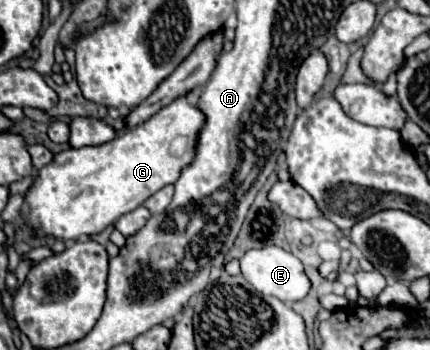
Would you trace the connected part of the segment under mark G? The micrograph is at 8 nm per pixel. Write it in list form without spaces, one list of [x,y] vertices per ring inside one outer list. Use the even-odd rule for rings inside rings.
[[[180,96],[146,122],[134,126],[134,130],[118,134],[110,142],[54,154],[52,162],[36,172],[32,186],[24,194],[26,212],[20,212],[22,220],[36,236],[54,236],[64,242],[100,234],[122,214],[144,204],[162,186],[178,180],[182,168],[194,160],[202,122],[204,114]]]

